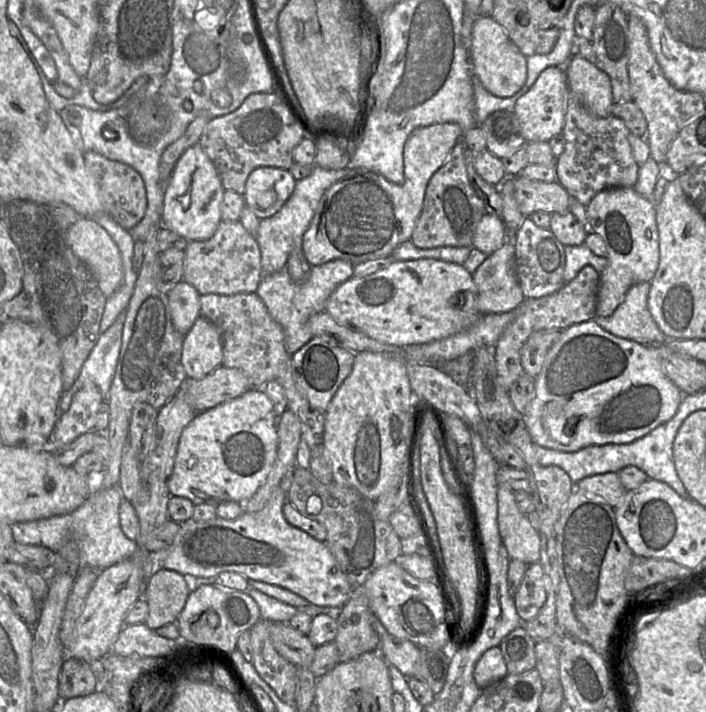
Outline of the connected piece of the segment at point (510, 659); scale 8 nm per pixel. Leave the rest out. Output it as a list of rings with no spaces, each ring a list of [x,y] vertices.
[[[523,626],[502,639],[499,647],[509,674],[521,674],[536,668],[535,645]]]

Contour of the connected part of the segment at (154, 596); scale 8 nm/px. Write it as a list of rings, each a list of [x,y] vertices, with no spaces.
[[[157,567],[147,578],[144,596],[148,604],[145,624],[156,630],[175,622],[192,590],[191,580],[182,574]]]

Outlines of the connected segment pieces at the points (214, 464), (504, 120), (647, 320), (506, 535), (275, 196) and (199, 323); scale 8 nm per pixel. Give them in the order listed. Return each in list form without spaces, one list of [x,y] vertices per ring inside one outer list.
[[[251,388],[237,398],[198,412],[180,436],[173,471],[168,480],[170,495],[187,498],[194,505],[218,506],[228,501],[245,503],[265,483],[276,460],[277,423],[278,417],[271,400],[263,389],[257,388]]]
[[[495,111],[487,117],[481,127],[486,135],[487,150],[500,159],[509,157],[527,143],[514,112]]]
[[[649,282],[634,284],[627,291],[623,302],[608,317],[595,316],[594,320],[609,333],[644,345],[664,345],[667,337],[662,333],[648,309]]]
[[[498,485],[498,528],[502,541],[507,549],[510,560],[519,560],[527,565],[540,560],[540,537],[529,522],[527,515],[523,514],[516,503],[514,491],[507,485]]]
[[[255,168],[246,180],[245,205],[259,218],[276,214],[292,195],[296,180],[289,169]]]
[[[199,316],[184,336],[182,365],[187,378],[202,379],[222,366],[223,343],[219,329]]]

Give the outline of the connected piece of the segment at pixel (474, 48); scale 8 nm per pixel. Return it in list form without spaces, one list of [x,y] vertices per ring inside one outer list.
[[[481,15],[474,21],[470,61],[471,81],[472,75],[476,75],[484,88],[496,97],[509,98],[525,84],[527,78],[526,57],[491,16]]]

